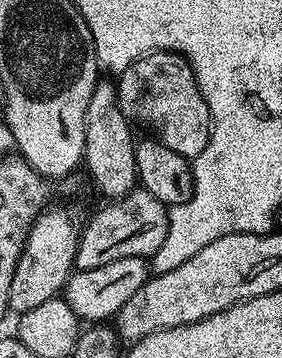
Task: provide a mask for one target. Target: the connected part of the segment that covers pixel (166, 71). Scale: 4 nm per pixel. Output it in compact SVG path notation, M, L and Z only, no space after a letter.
M154 51L146 53L143 63L139 67L133 66L133 71L149 71L143 75L127 75L119 77L117 85L117 105L120 116L129 118L130 122L146 125L149 129L154 129L156 140L162 145L171 147L171 151L179 151L179 155L195 159L207 147L211 132L211 122L209 120L209 108L201 94L201 88L197 85L197 80L193 78L193 68L180 53L172 51Z

